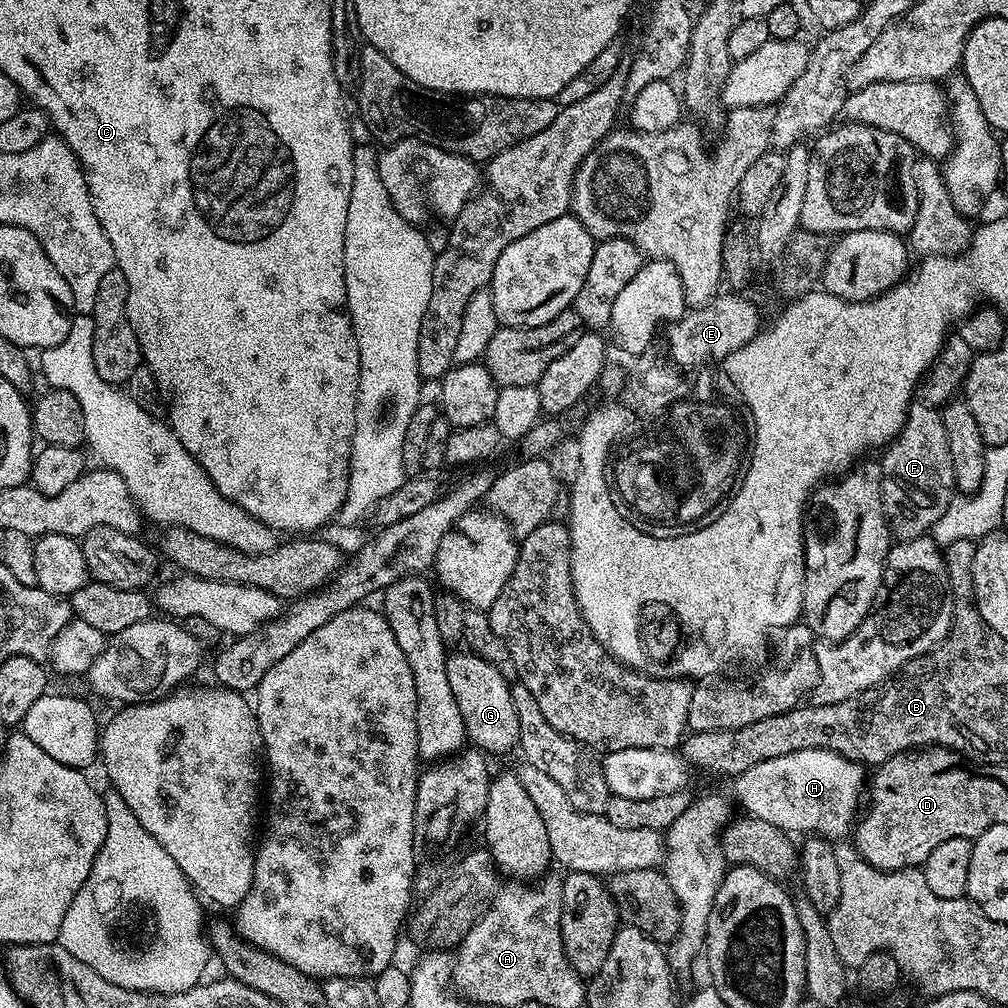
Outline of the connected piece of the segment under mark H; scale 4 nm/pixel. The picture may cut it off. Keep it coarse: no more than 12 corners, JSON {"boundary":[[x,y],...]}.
{"boundary":[[825,748],[750,766],[735,803],[789,834],[853,831],[866,768]]}

